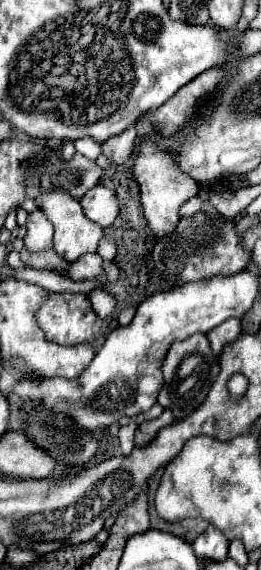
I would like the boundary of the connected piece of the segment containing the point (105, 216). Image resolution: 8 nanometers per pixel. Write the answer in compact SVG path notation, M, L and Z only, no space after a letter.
M97 184L95 188L91 188L81 198L81 206L83 206L85 216L93 220L95 224L99 224L101 228L109 228L119 214L117 194L103 184Z

